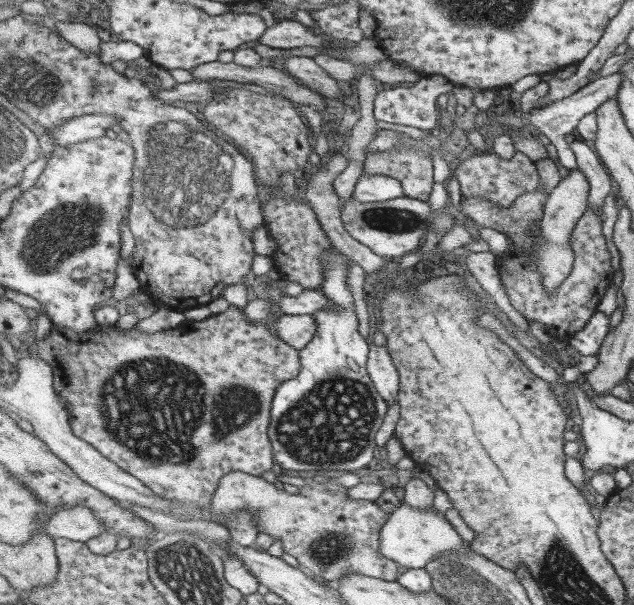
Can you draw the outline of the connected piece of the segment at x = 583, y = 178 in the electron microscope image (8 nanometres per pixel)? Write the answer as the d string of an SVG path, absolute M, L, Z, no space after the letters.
M572 169L551 192L545 206L545 215L541 220L543 228L543 244L540 244L539 256L535 265L543 274L545 289L552 294L572 272L575 256L571 249L571 236L580 218L589 208L588 197L591 184L588 177L580 169Z

